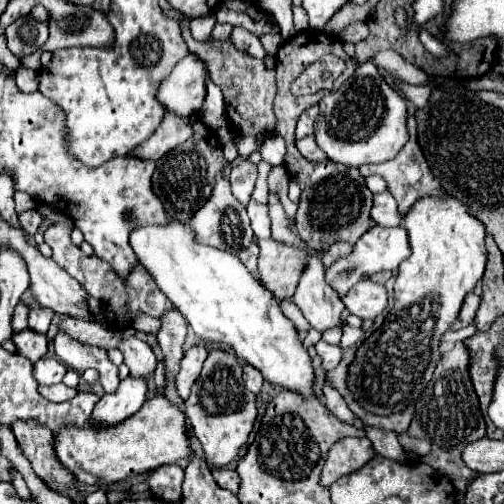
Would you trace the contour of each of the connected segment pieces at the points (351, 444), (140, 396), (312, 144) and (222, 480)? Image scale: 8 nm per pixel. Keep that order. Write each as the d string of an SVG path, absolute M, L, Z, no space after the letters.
M343 437L331 449L321 473L321 485L329 487L343 475L361 469L375 455L373 443L367 437Z
M127 375L115 393L105 393L91 415L91 421L101 423L101 425L115 425L123 419L127 419L129 415L137 413L141 409L141 405L145 403L149 395L149 387L145 377L133 377Z
M313 135L297 141L297 149L301 151L301 155L303 155L307 161L317 161L317 163L319 163L319 161L325 161L325 159L327 159L327 157L325 157L325 151L317 145L317 141L315 141Z
M213 469L213 477L219 487L229 489L231 493L239 491L239 473L233 469Z

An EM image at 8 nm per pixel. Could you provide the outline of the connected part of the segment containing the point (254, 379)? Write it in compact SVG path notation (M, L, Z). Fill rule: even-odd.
M243 365L243 381L245 381L245 387L249 389L249 391L253 391L253 393L259 393L261 391L261 385L263 385L263 377L261 377L261 373L255 369L255 367L251 367L251 365Z

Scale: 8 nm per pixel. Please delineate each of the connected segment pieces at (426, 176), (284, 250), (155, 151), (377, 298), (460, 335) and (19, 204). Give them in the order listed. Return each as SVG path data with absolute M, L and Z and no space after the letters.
M409 123L407 129L409 129L409 141L403 145L403 149L393 159L385 161L385 163L377 163L377 165L363 165L363 167L359 167L363 177L381 175L387 181L387 189L395 197L401 215L407 213L411 209L411 205L415 201L419 201L421 197L437 195L437 191L441 189L437 177L433 177L433 173L431 173L431 169L429 169L429 165L427 165L427 161L425 161L425 157L421 153L421 147L417 143L417 123Z
M259 239L257 243L261 249L257 269L261 283L277 299L291 299L309 253L293 245L281 245L281 241L273 239Z
M165 113L159 129L151 135L151 139L135 147L131 155L147 159L163 157L169 149L185 143L193 135L193 123L195 117L177 117L177 113Z
M371 279L357 283L343 299L345 307L361 319L375 319L387 307L387 289Z
M471 323L469 327L465 327L465 329L461 329L461 331L447 331L444 333L441 339L441 343L439 346L439 351L441 354L451 350L455 343L458 341L463 341L463 339L467 339L467 337L471 337L473 333L475 333L475 323Z
M15 191L15 209L17 209L17 213L21 213L21 211L29 211L29 209L35 209L35 201L33 201L27 193Z

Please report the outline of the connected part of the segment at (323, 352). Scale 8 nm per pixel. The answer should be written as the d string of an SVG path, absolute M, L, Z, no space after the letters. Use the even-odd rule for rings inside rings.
M319 341L317 345L315 345L315 349L317 349L317 355L323 359L323 369L325 371L331 371L333 367L337 367L339 363L341 363L341 359L343 359L343 351L341 351L341 347L339 345L329 345L329 343L325 343L325 341Z

